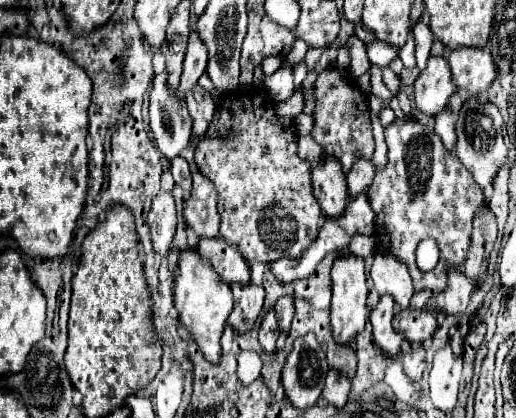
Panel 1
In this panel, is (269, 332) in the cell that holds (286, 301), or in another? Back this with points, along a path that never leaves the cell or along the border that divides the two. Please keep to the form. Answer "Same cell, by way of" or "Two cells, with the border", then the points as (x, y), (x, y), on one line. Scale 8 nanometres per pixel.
Two cells, with the border (274, 307), (278, 319), (278, 324), (282, 332)

